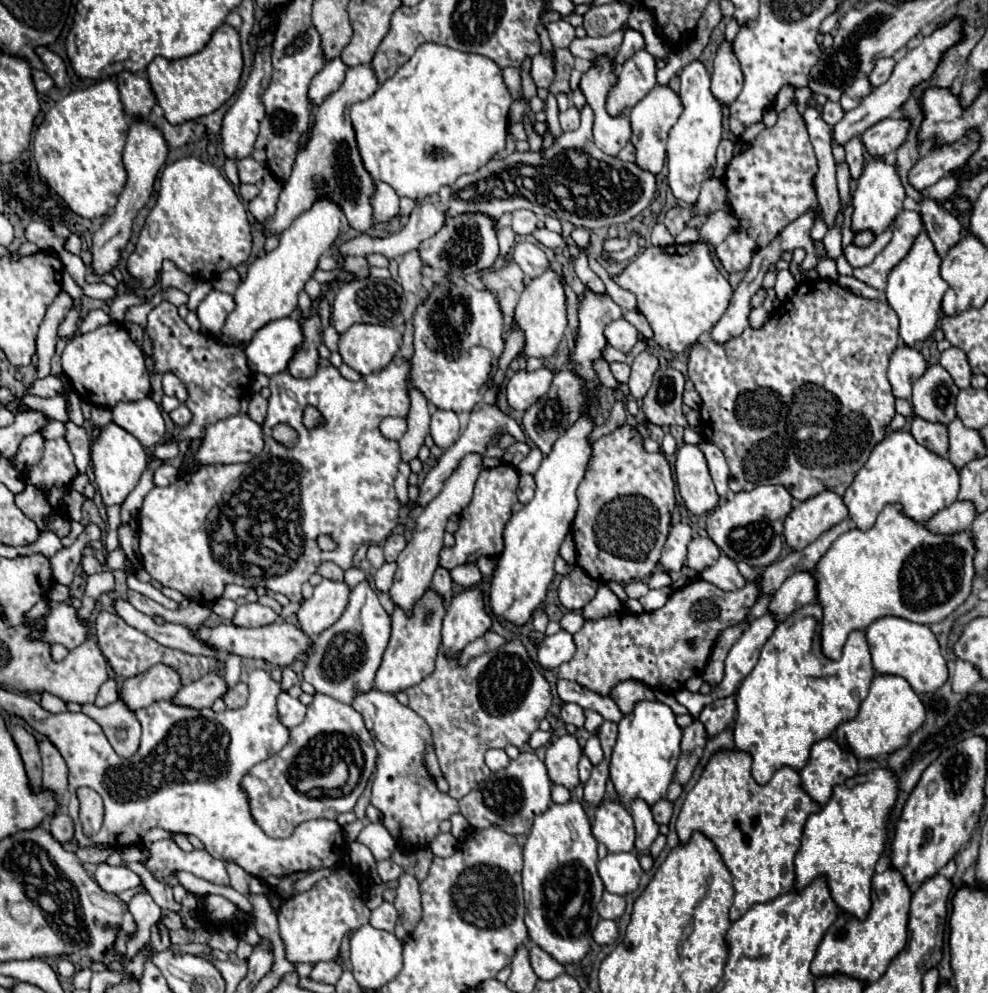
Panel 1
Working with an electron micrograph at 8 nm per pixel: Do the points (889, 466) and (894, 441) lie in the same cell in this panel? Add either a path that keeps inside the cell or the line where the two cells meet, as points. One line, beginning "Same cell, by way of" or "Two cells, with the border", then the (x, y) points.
Same cell, by way of (895, 458)

